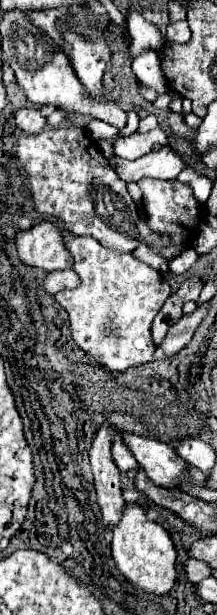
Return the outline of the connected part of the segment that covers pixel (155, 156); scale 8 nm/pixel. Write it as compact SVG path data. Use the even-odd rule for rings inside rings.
M162 146L160 150L152 150L134 162L114 158L112 164L116 166L120 178L124 178L126 182L130 182L130 180L138 182L144 176L170 180L170 178L176 178L186 168L184 158L176 150L172 150L170 146Z

